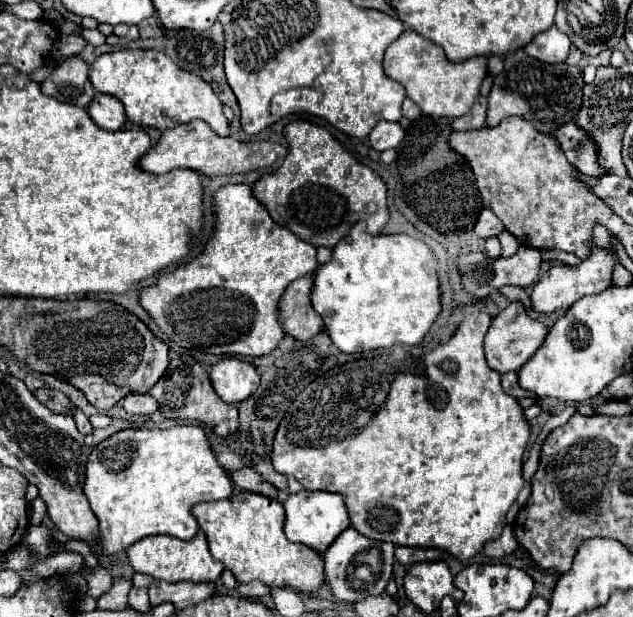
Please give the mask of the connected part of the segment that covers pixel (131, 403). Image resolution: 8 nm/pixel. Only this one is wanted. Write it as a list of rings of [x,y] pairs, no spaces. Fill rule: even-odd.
[[[131,392],[123,400],[123,408],[127,410],[127,414],[153,414],[155,410],[159,410],[159,404],[149,394]]]

